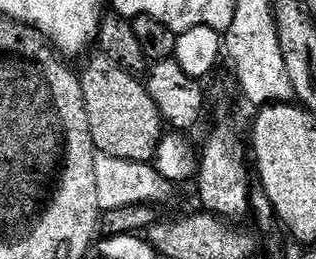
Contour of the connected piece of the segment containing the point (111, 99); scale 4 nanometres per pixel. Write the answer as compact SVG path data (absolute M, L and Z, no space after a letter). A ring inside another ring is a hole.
M95 53L84 65L81 82L89 117L89 133L96 152L125 161L150 164L164 137L165 124L157 105L153 105L153 97L149 97L146 82L121 69L121 65L102 53Z

